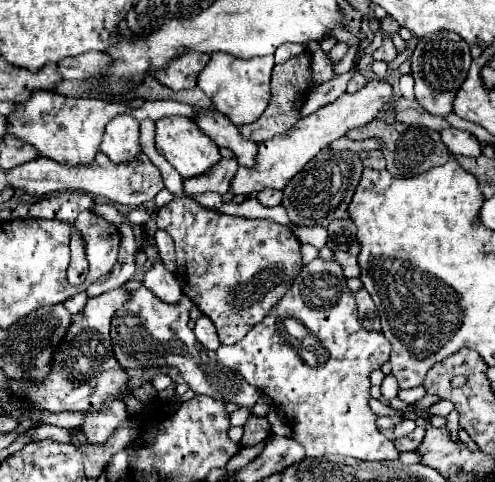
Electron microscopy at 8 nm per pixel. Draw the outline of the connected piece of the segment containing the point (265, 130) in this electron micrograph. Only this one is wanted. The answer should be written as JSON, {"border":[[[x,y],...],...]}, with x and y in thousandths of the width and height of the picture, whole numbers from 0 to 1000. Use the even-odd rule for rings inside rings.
{"border":[[[610,108],[602,116],[582,120],[574,133],[558,133],[554,137],[554,154],[549,154],[549,207],[545,207],[537,232],[517,253],[497,257],[497,261],[485,266],[493,286],[525,299],[533,290],[545,290],[558,278],[582,274],[606,249],[606,212],[610,212],[618,187],[630,178],[626,129],[630,129],[630,112],[626,108]]]}

